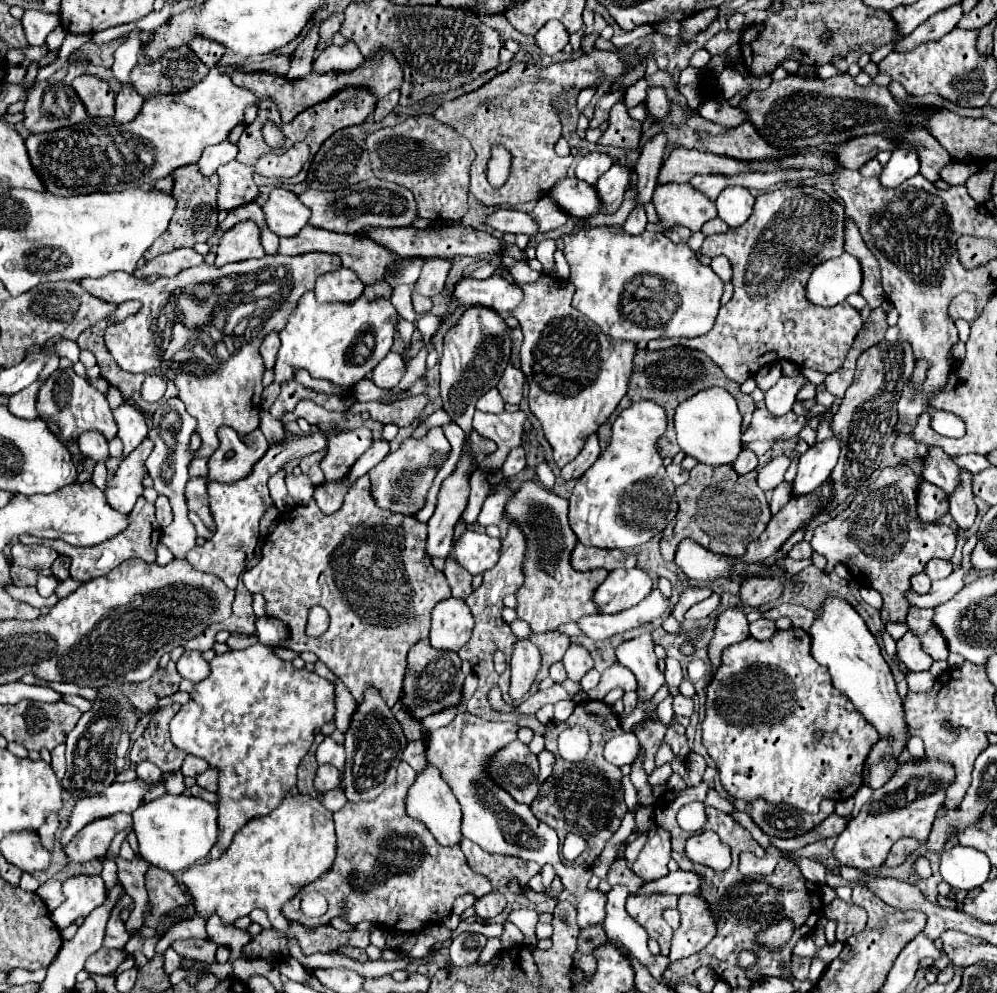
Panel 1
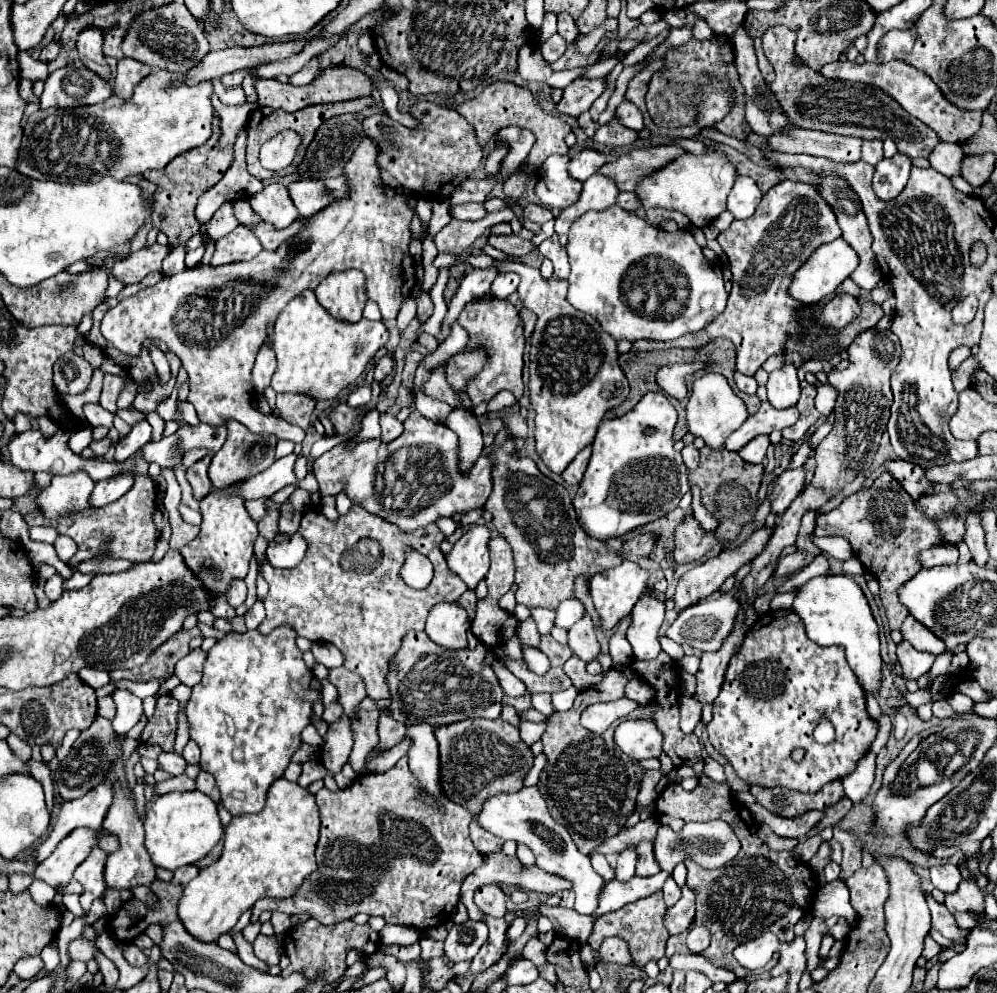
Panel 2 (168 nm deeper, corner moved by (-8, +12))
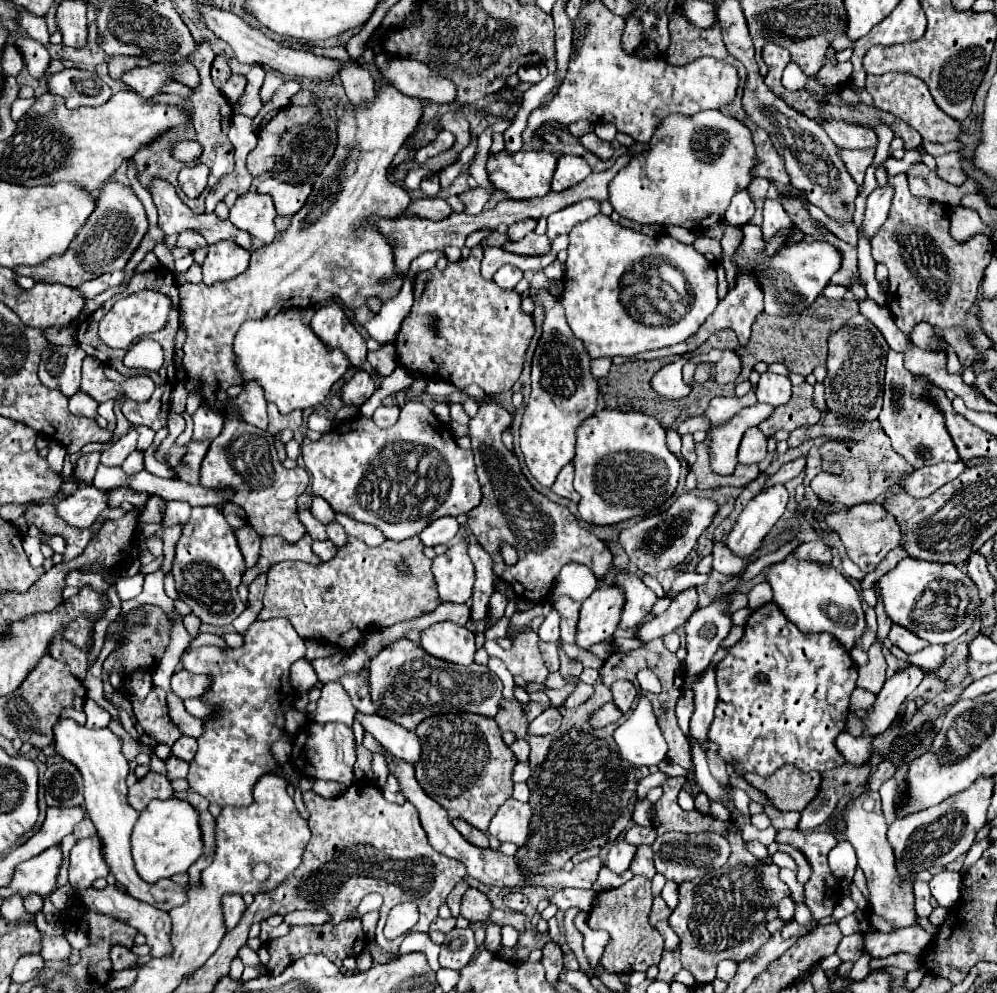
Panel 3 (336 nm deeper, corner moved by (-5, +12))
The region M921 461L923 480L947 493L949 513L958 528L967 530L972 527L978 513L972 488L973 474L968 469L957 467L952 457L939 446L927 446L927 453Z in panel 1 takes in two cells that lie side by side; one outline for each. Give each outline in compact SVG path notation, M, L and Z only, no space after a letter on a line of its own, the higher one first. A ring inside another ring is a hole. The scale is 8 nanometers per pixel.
M927 446L927 453L922 458L921 475L923 480L933 483L945 491L948 496L954 494L959 483L959 467L952 461L942 447Z
M965 468L959 469L959 483L954 490L954 494L948 496L950 509L958 528L964 530L972 527L978 513L977 505L975 504L975 495L972 488L973 474Z

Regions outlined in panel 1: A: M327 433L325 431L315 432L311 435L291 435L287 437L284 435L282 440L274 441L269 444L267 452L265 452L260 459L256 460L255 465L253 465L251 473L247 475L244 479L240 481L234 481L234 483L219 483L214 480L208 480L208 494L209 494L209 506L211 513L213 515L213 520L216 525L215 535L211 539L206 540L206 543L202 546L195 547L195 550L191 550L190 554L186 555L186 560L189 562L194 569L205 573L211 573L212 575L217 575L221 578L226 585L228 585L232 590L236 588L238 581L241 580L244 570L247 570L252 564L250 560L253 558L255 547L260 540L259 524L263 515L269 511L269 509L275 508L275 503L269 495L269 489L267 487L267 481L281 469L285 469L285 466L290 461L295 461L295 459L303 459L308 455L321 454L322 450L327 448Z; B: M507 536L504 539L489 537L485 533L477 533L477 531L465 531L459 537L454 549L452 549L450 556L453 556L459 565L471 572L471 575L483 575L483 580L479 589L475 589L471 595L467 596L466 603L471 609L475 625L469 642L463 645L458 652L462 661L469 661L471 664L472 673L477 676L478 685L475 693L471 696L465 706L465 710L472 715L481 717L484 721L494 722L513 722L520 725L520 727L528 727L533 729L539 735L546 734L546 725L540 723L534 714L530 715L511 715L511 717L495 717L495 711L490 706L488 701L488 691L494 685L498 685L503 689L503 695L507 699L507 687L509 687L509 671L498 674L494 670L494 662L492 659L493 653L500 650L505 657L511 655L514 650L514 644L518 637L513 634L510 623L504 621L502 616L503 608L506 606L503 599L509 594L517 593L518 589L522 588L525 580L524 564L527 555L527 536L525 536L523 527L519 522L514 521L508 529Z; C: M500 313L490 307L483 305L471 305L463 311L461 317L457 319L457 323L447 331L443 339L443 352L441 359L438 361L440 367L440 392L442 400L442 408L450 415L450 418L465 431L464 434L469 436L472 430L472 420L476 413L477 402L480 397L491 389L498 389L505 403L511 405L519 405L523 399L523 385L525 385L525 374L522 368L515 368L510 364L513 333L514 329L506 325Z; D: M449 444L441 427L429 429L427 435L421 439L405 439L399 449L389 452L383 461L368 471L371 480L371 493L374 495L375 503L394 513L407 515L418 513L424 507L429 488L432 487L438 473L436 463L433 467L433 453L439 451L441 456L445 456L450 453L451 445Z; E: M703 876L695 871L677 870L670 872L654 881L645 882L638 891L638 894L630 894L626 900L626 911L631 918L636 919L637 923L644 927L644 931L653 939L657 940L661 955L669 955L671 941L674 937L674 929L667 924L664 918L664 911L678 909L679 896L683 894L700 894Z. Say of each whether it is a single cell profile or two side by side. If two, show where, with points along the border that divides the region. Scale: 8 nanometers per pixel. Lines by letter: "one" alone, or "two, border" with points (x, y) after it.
A: one
B: two, border (502, 539), (500, 541), (501, 556), (491, 568), (485, 570), (482, 574)
C: two, border (509, 364), (500, 376), (496, 387)
D: one
E: two, border (638, 894), (644, 891), (661, 891), (678, 896)

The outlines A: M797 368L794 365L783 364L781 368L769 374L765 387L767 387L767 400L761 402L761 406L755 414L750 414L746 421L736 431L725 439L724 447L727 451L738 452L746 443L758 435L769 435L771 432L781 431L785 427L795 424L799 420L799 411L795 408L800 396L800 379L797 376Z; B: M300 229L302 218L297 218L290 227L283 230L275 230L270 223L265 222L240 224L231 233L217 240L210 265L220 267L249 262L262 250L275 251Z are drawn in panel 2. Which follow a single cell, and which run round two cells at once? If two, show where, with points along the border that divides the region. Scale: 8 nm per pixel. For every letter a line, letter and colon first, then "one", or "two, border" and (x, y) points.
A: two, border (766, 401), (774, 408), (782, 409), (787, 406), (794, 406)
B: two, border (246, 225), (254, 237), (263, 249)

